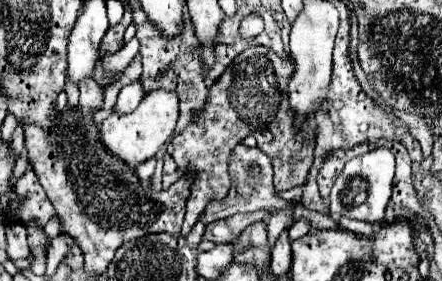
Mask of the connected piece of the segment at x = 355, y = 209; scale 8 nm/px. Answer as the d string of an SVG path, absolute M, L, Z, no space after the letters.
M387 147L371 149L361 157L347 161L331 189L331 217L337 219L341 215L347 215L351 219L381 223L387 201L391 199L393 175L395 175L395 155Z

